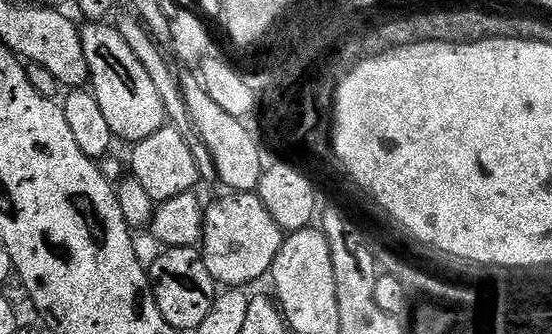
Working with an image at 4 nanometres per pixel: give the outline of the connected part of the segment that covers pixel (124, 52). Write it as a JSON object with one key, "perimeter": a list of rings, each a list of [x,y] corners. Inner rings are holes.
{"perimeter":[[[89,21],[80,28],[81,44],[85,60],[89,66],[91,92],[99,108],[103,111],[104,120],[113,134],[114,140],[135,145],[160,127],[166,126],[167,120],[163,101],[151,77],[143,70],[139,57],[127,46],[127,41],[117,32],[116,26],[105,21]]]}

